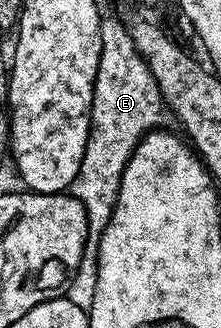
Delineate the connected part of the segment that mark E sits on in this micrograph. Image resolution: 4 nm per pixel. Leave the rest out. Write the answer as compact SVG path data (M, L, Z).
M104 17L99 23L99 31L101 32L101 56L99 57L99 71L95 77L95 87L93 88L93 100L95 102L91 105L91 131L89 132L89 140L85 144L85 156L81 156L81 168L77 168L77 176L69 187L71 197L78 200L85 208L87 249L83 251L83 262L79 265L79 269L75 271L65 287L65 297L73 304L77 304L77 308L86 311L91 309L93 292L97 288L96 251L99 249L99 238L103 235L103 229L109 224L111 213L115 211L115 201L125 164L131 159L135 145L143 140L144 134L166 127L167 121L172 121L173 118L157 88L157 80L153 80L153 72L149 72L145 60L139 55L133 44L130 29L126 25L123 27L123 22L119 18Z

